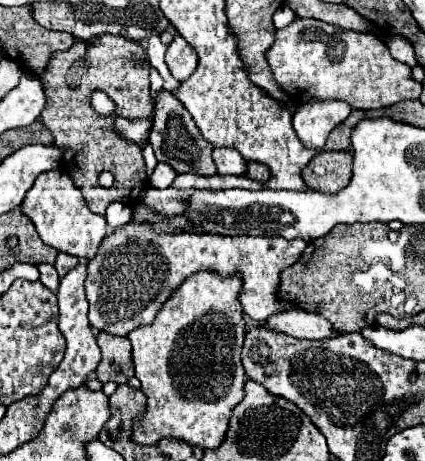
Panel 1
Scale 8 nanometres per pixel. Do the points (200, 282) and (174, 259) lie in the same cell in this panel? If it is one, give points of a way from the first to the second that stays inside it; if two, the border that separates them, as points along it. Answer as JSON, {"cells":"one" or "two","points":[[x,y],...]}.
{"cells":"two","points":[[173,295],[191,275],[199,271],[210,271],[214,272],[214,274],[219,274],[222,278],[228,278]]}

